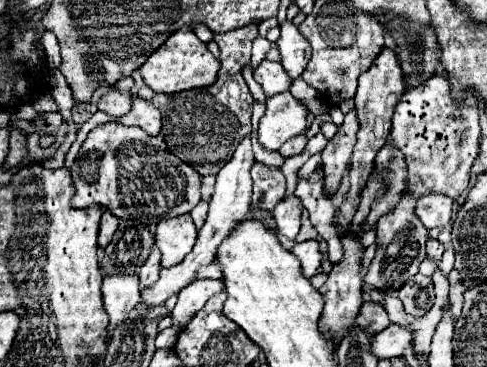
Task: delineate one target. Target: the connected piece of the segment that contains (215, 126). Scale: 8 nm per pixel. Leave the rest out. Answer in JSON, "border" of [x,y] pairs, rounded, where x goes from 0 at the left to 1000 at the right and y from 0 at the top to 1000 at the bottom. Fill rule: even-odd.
{"border":[[[530,68],[480,79],[472,90],[444,90],[439,112],[456,144],[456,183],[448,221],[431,237],[390,243],[353,259],[316,259],[312,281],[333,308],[333,373],[345,406],[394,450],[411,477],[444,477],[480,422],[480,406],[517,357],[517,259],[505,221],[497,215],[497,183],[513,166],[517,112],[530,95]]]}

